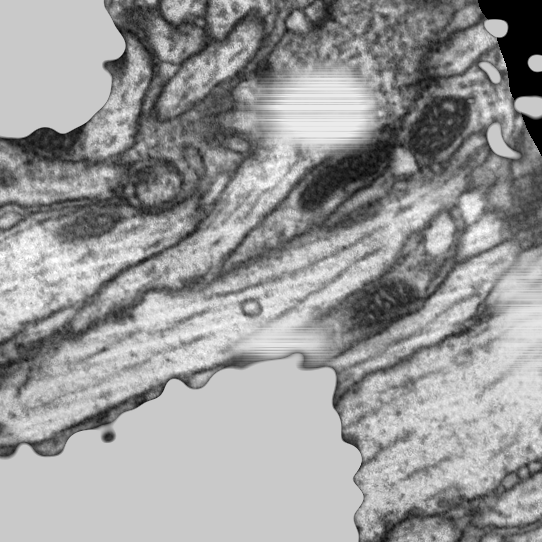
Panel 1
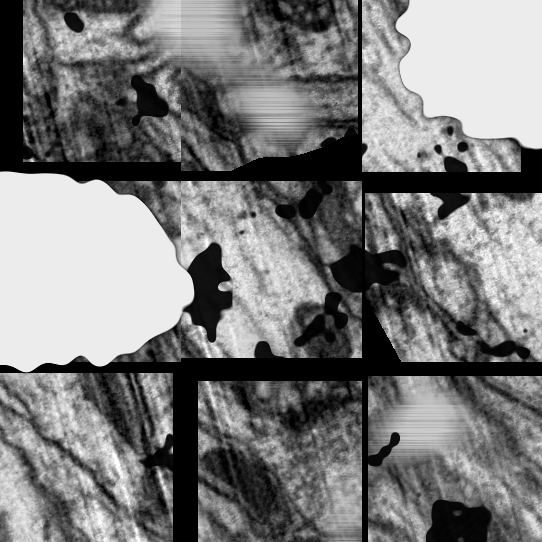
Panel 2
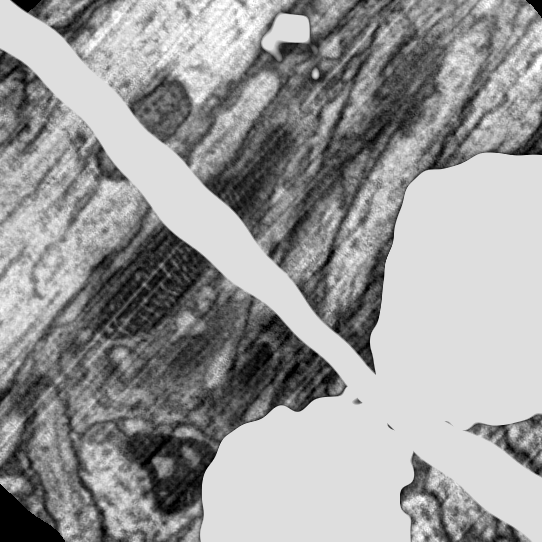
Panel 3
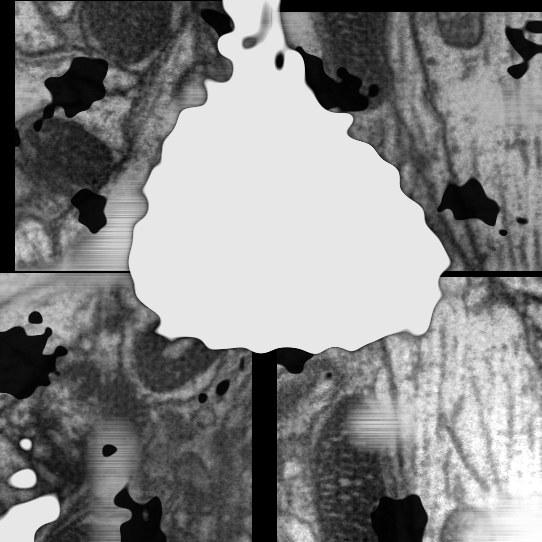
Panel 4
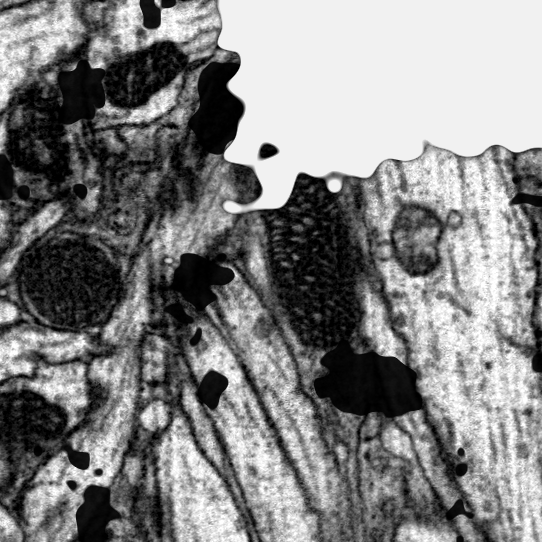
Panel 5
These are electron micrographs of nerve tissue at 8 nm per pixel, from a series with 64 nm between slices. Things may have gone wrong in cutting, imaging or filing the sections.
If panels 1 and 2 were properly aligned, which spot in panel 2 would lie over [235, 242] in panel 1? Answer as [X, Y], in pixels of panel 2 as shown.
[516, 396]

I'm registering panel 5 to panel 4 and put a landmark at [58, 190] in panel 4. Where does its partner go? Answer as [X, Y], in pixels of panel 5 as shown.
[14, 460]

